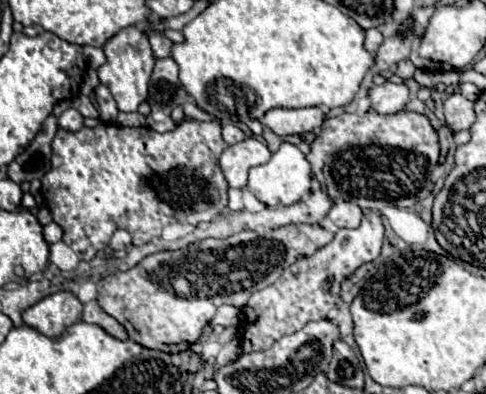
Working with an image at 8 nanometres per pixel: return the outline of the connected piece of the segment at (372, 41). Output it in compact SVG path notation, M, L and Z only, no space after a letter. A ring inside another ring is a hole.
M377 28L375 30L365 30L365 50L367 52L377 52L381 42L383 42L383 36Z

